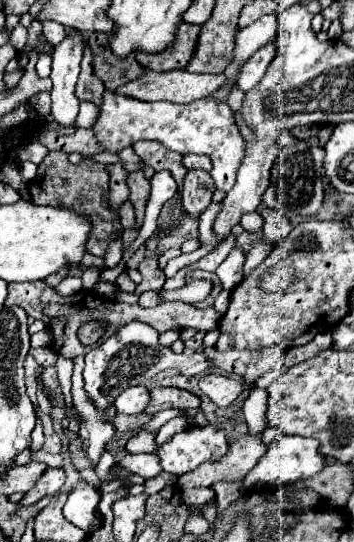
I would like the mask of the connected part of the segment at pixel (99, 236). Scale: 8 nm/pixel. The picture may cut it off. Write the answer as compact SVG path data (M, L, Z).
M48 152L42 164L38 166L38 174L32 182L28 182L32 202L36 204L50 204L50 206L70 206L78 214L86 214L92 220L92 232L88 240L88 250L90 254L104 258L110 242L118 240L122 236L122 224L118 212L110 208L108 194L110 194L110 176L104 164L92 162L88 158L82 158L78 166L68 162L68 156L62 152Z

